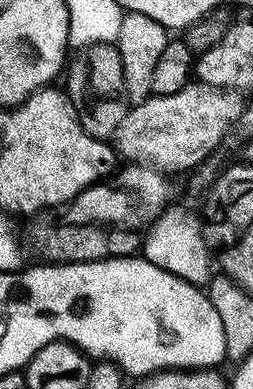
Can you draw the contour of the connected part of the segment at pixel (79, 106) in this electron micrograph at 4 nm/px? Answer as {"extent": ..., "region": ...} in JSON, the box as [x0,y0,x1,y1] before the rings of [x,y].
{"extent":[65,42,129,140],"region":[[[112,42],[95,43],[76,55],[79,56],[70,62],[65,75],[66,93],[71,99],[71,104],[77,109],[85,133],[89,133],[94,139],[110,140],[118,134],[129,110],[121,53],[118,46]]]}

